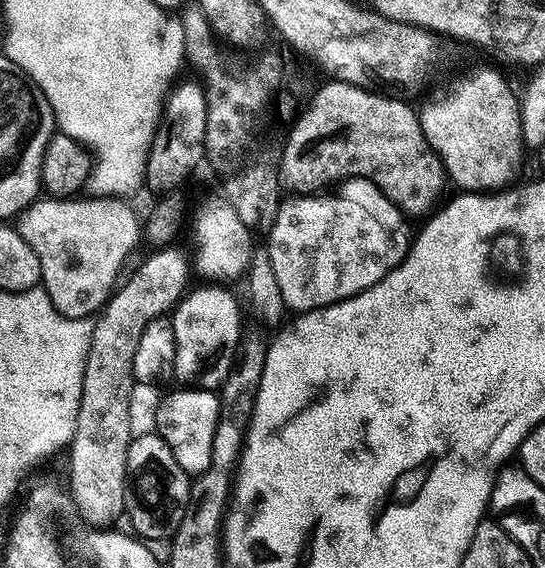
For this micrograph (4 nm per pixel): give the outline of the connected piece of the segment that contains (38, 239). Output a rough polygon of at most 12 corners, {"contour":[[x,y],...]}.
{"contour":[[39,198],[16,217],[41,287],[93,317],[140,240],[125,199]]}

